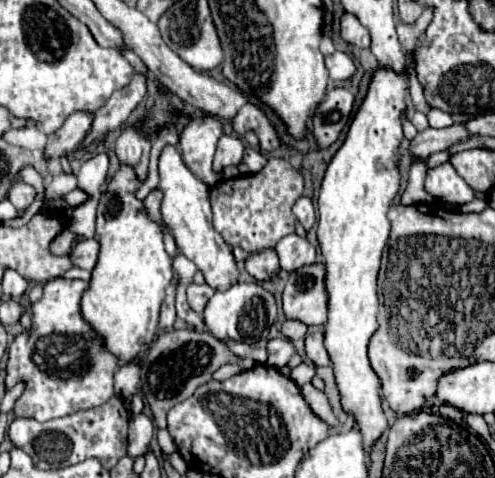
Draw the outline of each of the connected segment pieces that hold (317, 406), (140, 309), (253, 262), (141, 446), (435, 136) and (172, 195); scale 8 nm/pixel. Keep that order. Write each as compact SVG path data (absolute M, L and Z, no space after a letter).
M304 384L300 390L302 390L304 400L308 402L308 406L312 408L312 412L314 412L318 418L322 418L328 426L338 426L338 420L336 420L336 416L332 414L330 404L328 404L328 400L326 400L326 396L324 396L322 390L316 390L312 384Z
M120 166L112 182L106 184L106 194L102 194L98 202L98 218L96 218L96 234L100 242L98 262L92 270L90 284L82 296L82 318L102 336L102 344L106 344L108 352L118 356L118 366L128 362L140 364L148 352L148 346L154 342L158 332L158 312L164 300L164 288L172 280L172 260L164 250L162 230L158 224L150 222L142 210L142 202L134 198L134 190L142 182L138 180L136 172L128 166Z
M274 248L254 252L246 260L246 272L250 276L254 276L256 280L266 280L266 278L274 276L278 270L280 270L280 264L278 264L278 256L276 256Z
M136 414L129 421L128 437L126 444L126 452L132 460L136 460L138 456L144 456L148 452L148 442L154 434L154 424L150 418L146 418L144 414Z
M452 124L450 128L426 128L422 132L418 132L416 138L410 140L410 152L414 158L428 158L434 152L446 150L448 146L460 142L460 140L468 140L472 134L462 126L462 124Z
M164 146L160 160L158 160L158 174L160 184L158 190L162 192L162 218L170 228L172 236L176 238L178 250L190 258L198 270L204 272L206 282L216 290L226 290L234 282L238 282L238 268L232 256L230 246L224 238L212 228L212 210L210 210L210 188L198 180L182 162L180 152L174 146Z

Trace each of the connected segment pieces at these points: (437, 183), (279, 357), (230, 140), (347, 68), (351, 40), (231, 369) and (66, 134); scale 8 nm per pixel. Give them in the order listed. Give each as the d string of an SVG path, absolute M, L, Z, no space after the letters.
M450 162L428 170L426 192L448 204L466 204L476 196L476 192L464 182L464 178L452 168Z
M288 338L268 340L266 350L268 350L268 366L272 366L272 368L286 366L288 358L294 354L294 346L292 346L292 342Z
M222 136L214 154L214 170L224 172L228 166L238 166L244 156L244 142L238 136Z
M334 52L332 56L328 56L326 68L332 80L350 80L356 74L356 64L346 52Z
M344 14L342 16L342 38L348 44L360 46L360 48L368 48L370 46L370 36L366 32L366 28L360 24L360 20L352 14Z
M224 364L213 374L212 379L223 381L234 376L234 374L238 374L238 372L242 372L240 366L235 364Z
M74 112L58 132L54 132L54 136L48 136L44 154L48 160L66 156L68 152L76 150L78 144L82 142L82 138L88 134L92 124L92 116L84 114L84 112Z

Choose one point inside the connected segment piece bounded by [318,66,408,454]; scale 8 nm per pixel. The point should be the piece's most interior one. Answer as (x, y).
(361, 181)

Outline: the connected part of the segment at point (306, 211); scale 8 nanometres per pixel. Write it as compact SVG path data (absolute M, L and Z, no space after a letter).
M300 196L292 210L294 210L294 216L298 218L298 222L304 226L304 230L310 230L310 228L306 228L306 220L308 222L314 220L314 206L306 204L306 196Z

